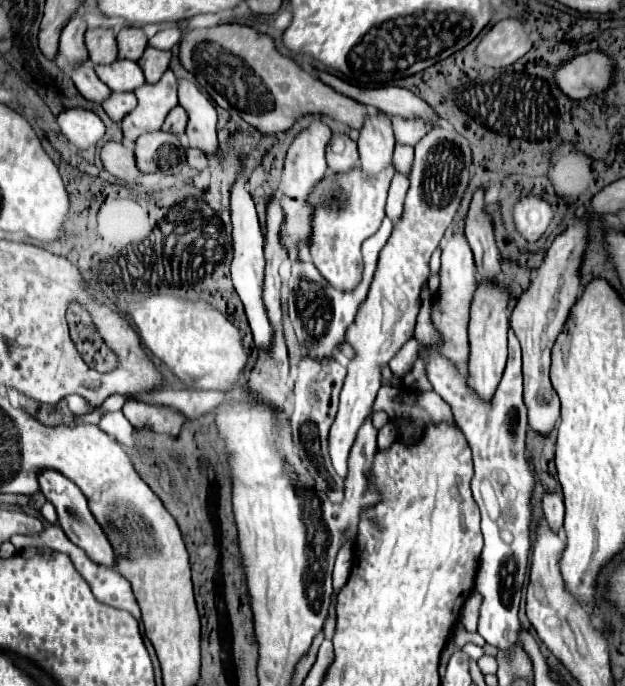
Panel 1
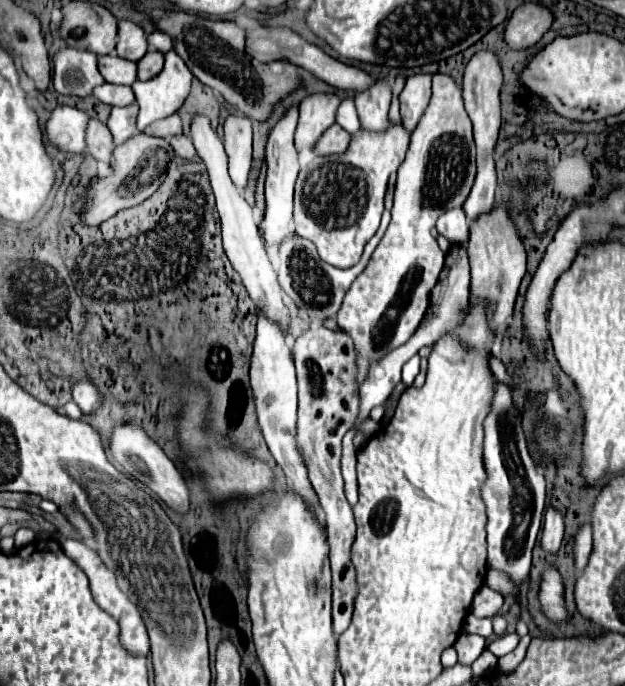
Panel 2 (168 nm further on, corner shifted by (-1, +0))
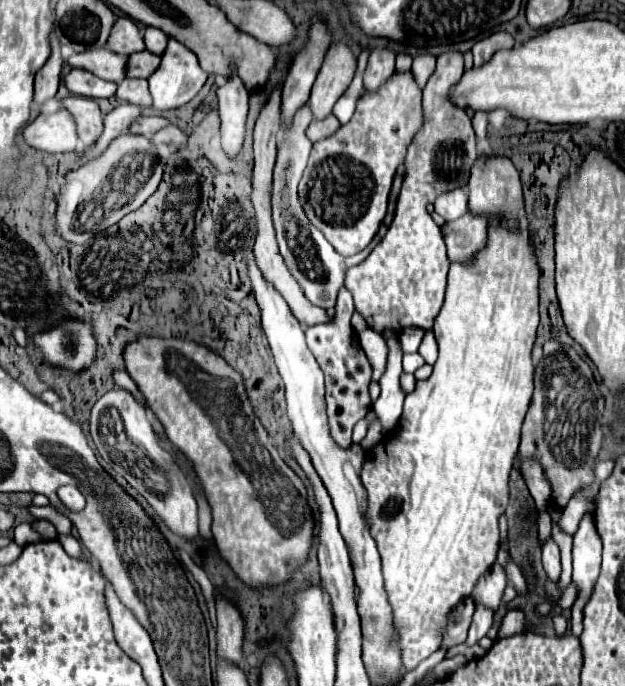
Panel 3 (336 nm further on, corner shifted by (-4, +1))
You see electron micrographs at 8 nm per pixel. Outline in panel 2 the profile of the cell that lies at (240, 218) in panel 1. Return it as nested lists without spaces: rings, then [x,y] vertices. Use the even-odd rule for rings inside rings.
[[[230,115],[224,123],[224,147],[230,159],[232,183],[238,191],[244,191],[252,165],[252,121]]]

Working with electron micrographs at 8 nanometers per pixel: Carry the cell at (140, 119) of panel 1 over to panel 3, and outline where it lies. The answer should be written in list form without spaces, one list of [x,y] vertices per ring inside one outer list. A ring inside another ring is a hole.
[[[169,38],[167,50],[161,56],[161,64],[149,78],[149,92],[153,96],[151,108],[153,110],[173,110],[173,108],[187,104],[203,88],[205,80],[207,80],[207,74],[205,70],[201,70],[197,56],[187,46],[181,46],[181,42],[177,42],[175,38]]]

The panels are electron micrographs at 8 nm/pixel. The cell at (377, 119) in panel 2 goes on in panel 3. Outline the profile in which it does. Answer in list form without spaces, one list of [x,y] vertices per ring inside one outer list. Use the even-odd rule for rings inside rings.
[[[375,48],[369,54],[367,70],[363,76],[363,84],[369,90],[379,88],[391,74],[395,72],[395,50],[393,48]]]

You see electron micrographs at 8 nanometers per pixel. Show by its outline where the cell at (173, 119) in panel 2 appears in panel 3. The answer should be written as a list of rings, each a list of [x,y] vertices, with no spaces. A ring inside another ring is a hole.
[[[141,116],[141,118],[137,118],[137,122],[133,122],[133,130],[129,130],[129,132],[143,134],[149,138],[153,132],[157,132],[159,128],[163,128],[167,124],[169,122],[165,118],[159,118],[159,116]]]

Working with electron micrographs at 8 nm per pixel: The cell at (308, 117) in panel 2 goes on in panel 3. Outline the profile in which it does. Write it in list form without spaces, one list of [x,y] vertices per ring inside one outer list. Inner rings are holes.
[[[345,42],[331,44],[309,96],[309,106],[313,110],[315,120],[321,120],[331,114],[335,102],[351,84],[355,70],[357,70],[357,58],[351,46]]]

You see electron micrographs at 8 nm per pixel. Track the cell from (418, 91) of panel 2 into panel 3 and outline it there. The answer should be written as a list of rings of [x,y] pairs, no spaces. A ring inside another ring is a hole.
[[[417,54],[417,58],[413,58],[413,74],[421,88],[425,88],[433,70],[435,70],[435,58],[431,54]]]

